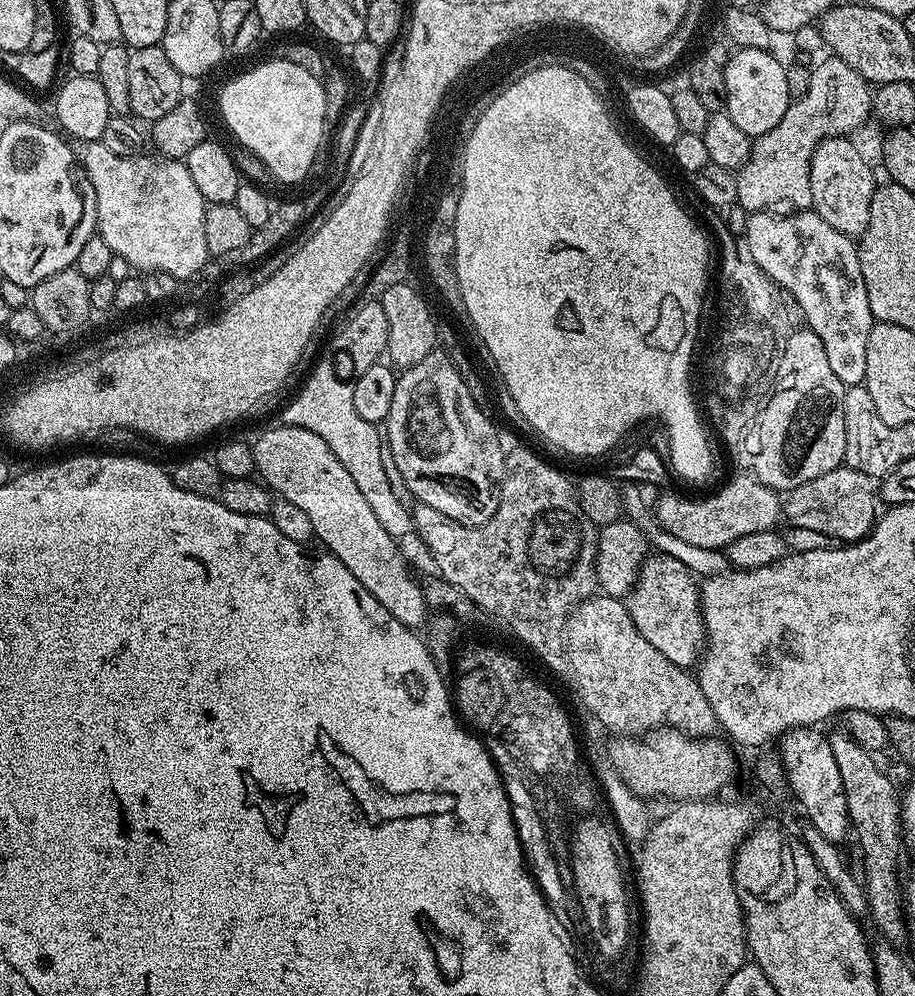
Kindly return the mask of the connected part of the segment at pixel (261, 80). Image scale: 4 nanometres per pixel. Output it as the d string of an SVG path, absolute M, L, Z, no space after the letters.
M268 58L265 64L236 76L220 92L220 112L224 115L224 124L236 135L236 140L244 148L249 148L282 185L286 180L296 180L299 172L313 171L312 163L320 152L320 143L324 140L326 125L326 94L321 77L302 70L294 62Z

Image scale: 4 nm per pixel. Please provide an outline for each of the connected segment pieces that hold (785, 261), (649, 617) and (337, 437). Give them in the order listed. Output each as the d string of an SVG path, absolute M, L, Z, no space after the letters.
M815 210L786 216L773 216L770 212L751 213L742 240L744 244L748 243L747 259L797 299L803 323L822 338L826 359L830 361L838 382L846 386L863 385L866 338L870 338L874 319L862 267L859 266L857 241L834 230L834 226Z
M649 555L640 568L635 588L626 597L626 603L634 626L638 626L638 634L642 634L658 654L666 654L670 662L685 670L699 661L706 647L700 589L697 577L682 562L670 556Z
M324 352L318 360L310 377L283 410L281 423L318 434L346 470L356 468L356 464L352 464L352 460L344 460L344 456L356 456L356 452L372 452L372 460L376 460L376 448L381 448L384 443L379 427L366 422L355 409L352 384L336 376L331 354Z

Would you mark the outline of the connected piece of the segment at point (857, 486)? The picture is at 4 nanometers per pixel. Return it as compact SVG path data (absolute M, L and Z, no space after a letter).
M847 466L830 470L822 478L802 482L802 486L787 493L782 500L782 524L788 527L788 546L797 552L855 544L871 532L881 512L877 481Z

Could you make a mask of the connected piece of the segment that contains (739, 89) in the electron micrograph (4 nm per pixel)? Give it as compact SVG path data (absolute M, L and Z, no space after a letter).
M741 48L733 51L728 57L726 66L726 109L730 118L746 134L753 138L766 134L766 130L774 130L778 122L782 122L782 114L786 114L790 99L786 86L785 65L779 64L772 57L771 51L763 52L753 48Z

